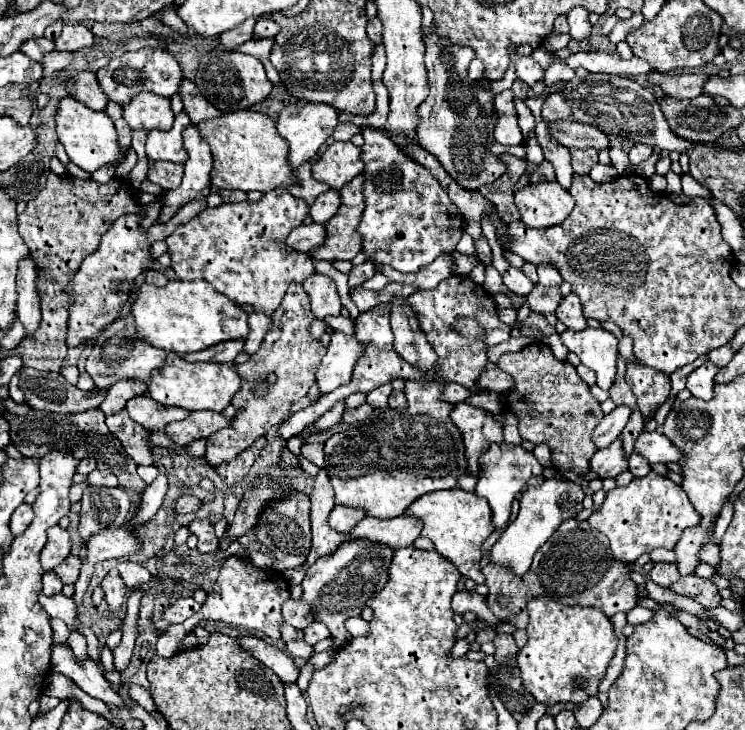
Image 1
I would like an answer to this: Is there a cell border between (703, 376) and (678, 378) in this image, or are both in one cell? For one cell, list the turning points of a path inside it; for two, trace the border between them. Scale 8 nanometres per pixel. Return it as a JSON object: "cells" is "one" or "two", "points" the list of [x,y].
{"cells":"two","points":[[686,389],[688,375],[709,360]]}

